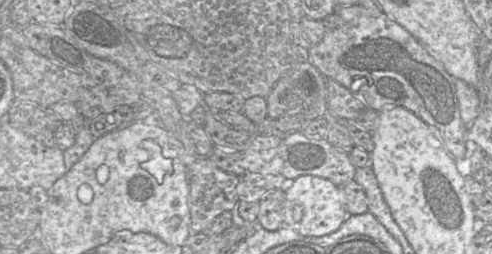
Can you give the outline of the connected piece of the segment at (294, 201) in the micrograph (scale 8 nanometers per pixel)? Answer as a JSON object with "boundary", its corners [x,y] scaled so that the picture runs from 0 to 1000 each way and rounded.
{"boundary":[[[614,689],[579,740],[577,882],[616,929],[652,933],[681,913],[709,850],[695,795],[691,740],[671,709]]]}

